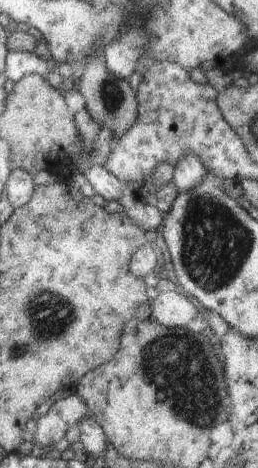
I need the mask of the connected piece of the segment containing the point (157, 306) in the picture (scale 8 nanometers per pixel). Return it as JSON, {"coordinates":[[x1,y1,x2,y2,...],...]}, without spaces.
{"coordinates":[[178,289,160,293,152,303,151,318,167,328,185,328,192,319,202,316,200,307]]}

